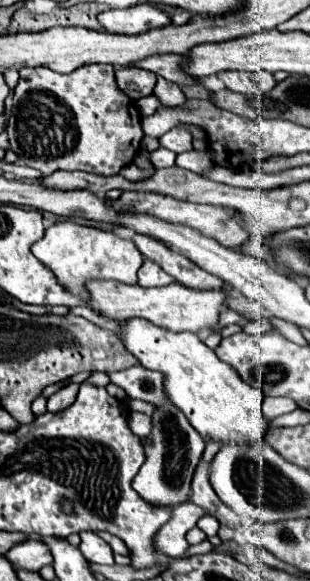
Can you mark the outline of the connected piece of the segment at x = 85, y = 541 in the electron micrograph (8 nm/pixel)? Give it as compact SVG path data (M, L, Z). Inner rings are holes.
M84 531L80 533L80 545L78 549L82 551L82 555L92 561L92 563L104 563L104 565L114 565L114 557L112 557L112 549L106 541L102 541L98 535L94 535L92 531Z

